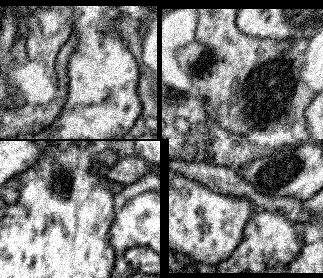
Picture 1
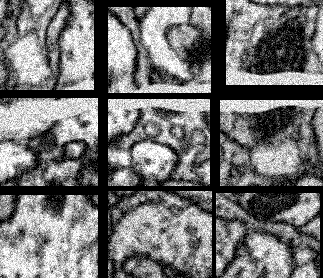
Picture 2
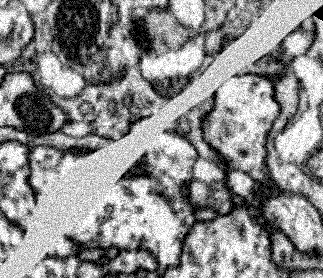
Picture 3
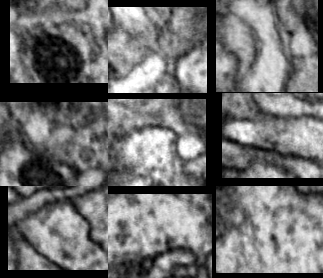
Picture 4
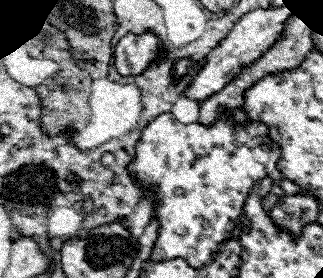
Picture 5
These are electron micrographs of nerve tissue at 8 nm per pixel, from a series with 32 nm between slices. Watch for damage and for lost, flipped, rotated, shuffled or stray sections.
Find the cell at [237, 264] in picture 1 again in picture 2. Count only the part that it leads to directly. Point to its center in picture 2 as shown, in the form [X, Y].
[263, 261]

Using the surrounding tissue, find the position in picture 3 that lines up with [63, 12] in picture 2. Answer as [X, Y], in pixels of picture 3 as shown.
[289, 88]

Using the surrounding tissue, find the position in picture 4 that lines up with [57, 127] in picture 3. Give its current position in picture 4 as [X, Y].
[75, 185]

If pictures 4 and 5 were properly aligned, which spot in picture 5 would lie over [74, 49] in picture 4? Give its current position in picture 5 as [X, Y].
[38, 163]

